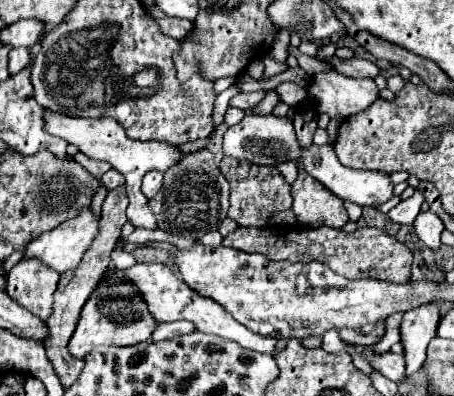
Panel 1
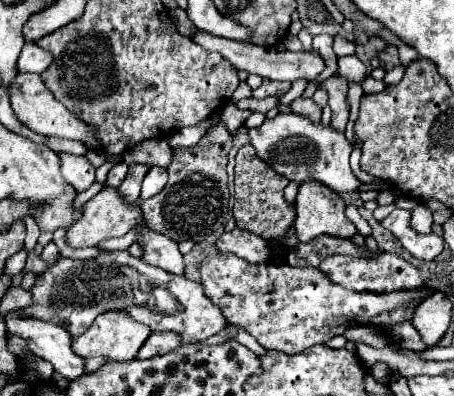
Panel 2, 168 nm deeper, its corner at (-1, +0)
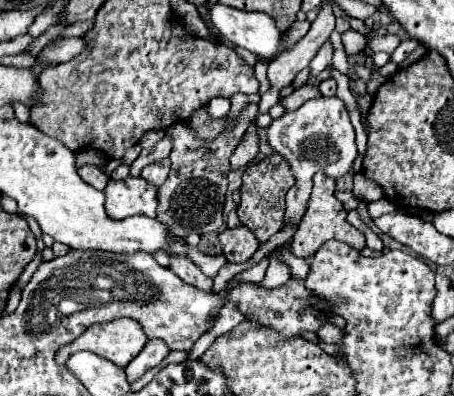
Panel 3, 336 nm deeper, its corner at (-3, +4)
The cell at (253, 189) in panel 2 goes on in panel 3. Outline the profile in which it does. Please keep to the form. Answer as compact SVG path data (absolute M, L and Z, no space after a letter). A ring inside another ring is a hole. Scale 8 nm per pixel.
M278 154L266 156L264 160L246 166L244 176L242 176L242 188L240 188L240 204L236 212L238 212L240 222L246 228L254 230L260 242L266 242L272 234L276 234L282 228L284 212L286 212L284 196L292 184L294 184L294 176L290 176L288 164Z

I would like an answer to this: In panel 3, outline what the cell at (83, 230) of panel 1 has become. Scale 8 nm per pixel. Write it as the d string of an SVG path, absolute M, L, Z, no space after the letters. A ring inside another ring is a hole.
M132 178L126 180L108 180L104 188L106 196L106 214L112 220L124 220L130 216L156 216L156 188L146 184L144 178Z

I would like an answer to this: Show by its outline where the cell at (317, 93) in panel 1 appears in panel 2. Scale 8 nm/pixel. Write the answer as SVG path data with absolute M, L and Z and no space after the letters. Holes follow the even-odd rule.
M356 56L338 58L338 72L342 72L342 76L346 76L348 82L362 84L366 78L366 66Z

